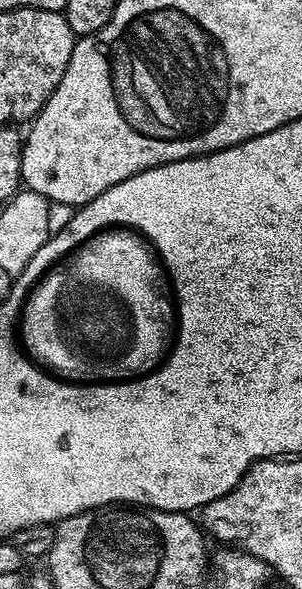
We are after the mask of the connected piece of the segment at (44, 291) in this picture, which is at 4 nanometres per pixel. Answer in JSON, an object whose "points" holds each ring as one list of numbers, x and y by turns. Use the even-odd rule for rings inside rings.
{"points":[[129,228,100,230,81,242,42,275,20,315,20,342,33,361,51,362,59,375,90,384,128,382,151,374,165,362,175,337,176,302,168,275,154,247]]}

